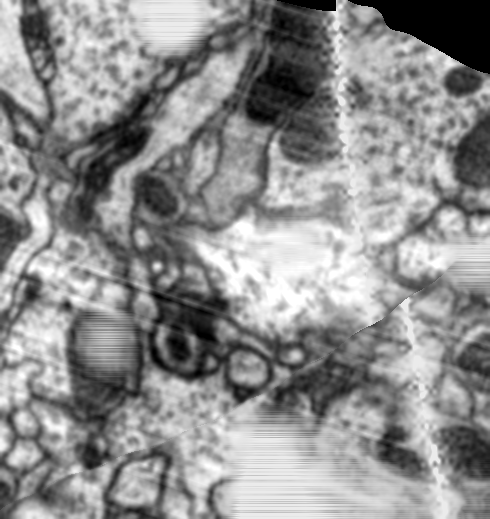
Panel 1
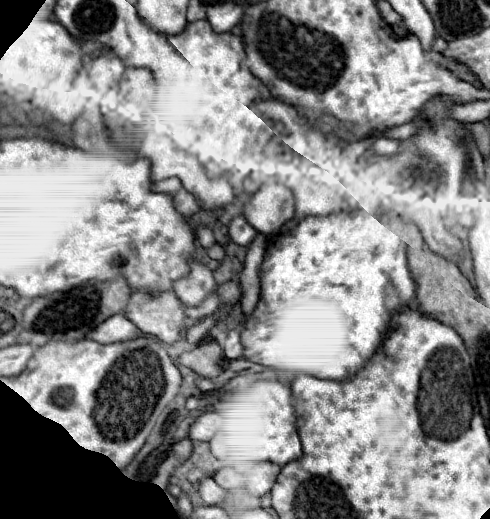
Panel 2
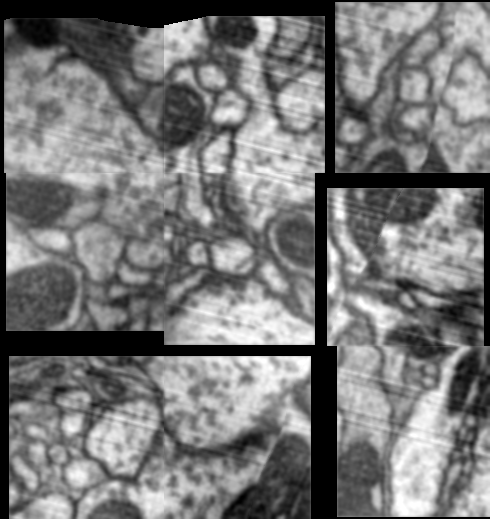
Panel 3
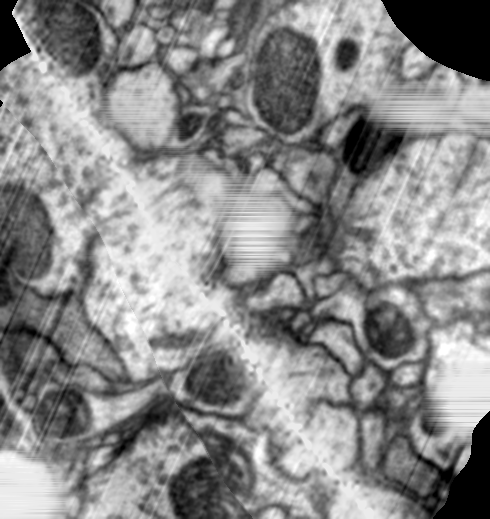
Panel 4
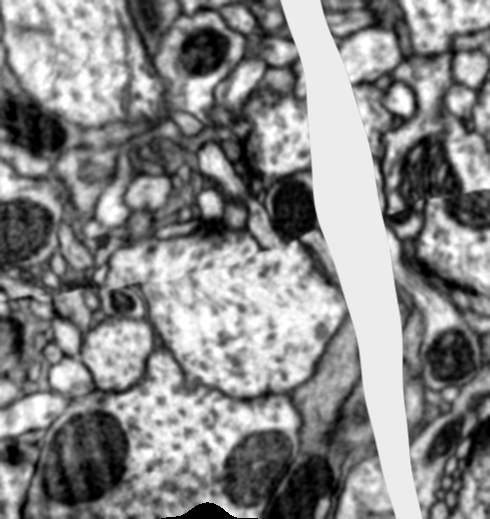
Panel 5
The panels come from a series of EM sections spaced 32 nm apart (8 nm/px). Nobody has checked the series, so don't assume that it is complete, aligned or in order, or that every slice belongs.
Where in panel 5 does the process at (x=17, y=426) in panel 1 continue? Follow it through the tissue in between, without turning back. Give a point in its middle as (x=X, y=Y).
(x=459, y=100)

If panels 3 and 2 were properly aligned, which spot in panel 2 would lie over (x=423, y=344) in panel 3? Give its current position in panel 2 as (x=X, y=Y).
(x=425, y=172)

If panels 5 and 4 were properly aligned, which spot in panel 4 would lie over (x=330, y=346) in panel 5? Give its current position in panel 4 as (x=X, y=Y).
(x=107, y=346)

